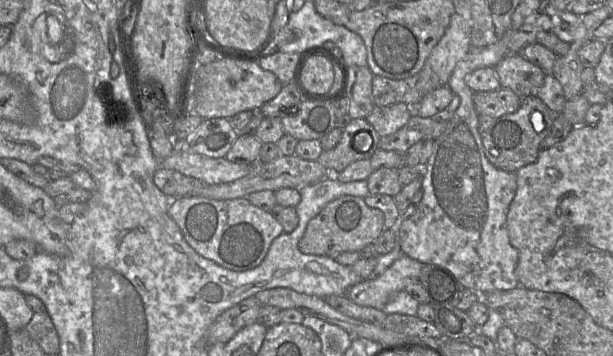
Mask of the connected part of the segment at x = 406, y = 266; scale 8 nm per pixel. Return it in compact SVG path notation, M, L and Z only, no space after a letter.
M401 254L382 274L353 285L346 296L352 302L382 310L405 288L410 279L418 279L422 263Z

